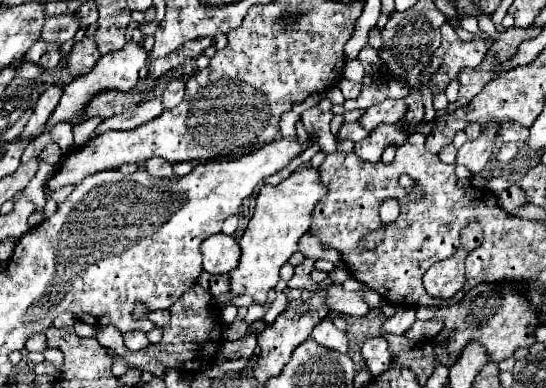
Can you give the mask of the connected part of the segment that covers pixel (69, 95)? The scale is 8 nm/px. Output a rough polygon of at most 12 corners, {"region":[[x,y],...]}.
{"region":[[134,41],[66,85],[46,129],[72,121],[94,95],[136,85],[146,51]]}

